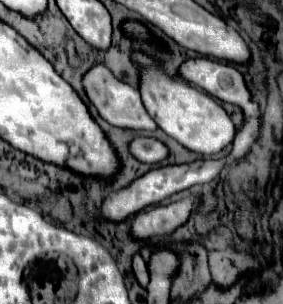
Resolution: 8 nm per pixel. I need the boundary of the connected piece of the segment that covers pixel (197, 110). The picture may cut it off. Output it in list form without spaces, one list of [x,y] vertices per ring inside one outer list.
[[[140,50],[132,52],[132,62],[138,64],[138,78],[140,78],[140,94],[146,112],[156,120],[158,128],[162,128],[168,136],[180,142],[184,148],[208,154],[220,152],[234,140],[234,124],[226,110],[204,90],[188,84],[184,78],[168,76],[164,72],[164,64]]]

